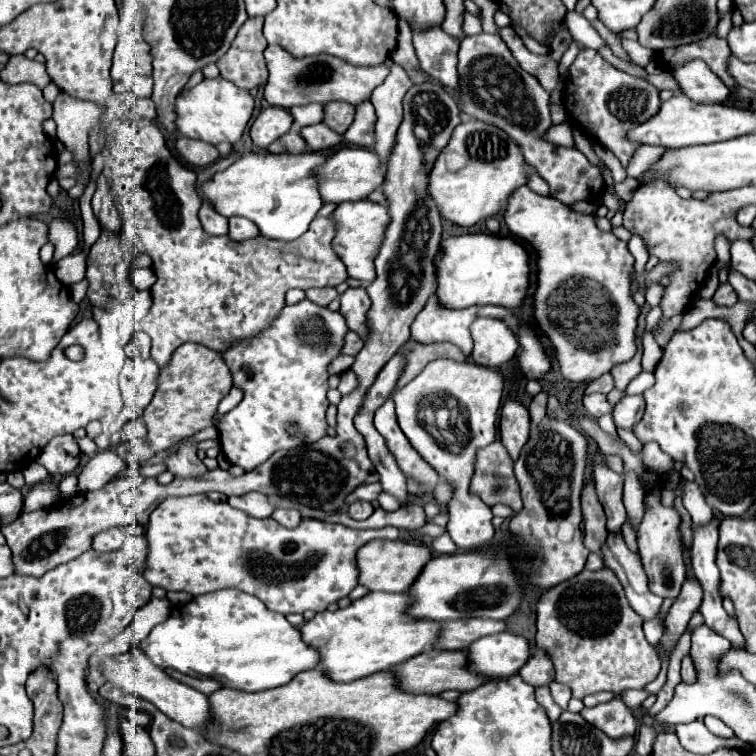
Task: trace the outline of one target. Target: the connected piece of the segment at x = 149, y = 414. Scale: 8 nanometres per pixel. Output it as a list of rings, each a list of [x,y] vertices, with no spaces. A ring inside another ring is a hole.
[[[183,344],[179,346],[169,364],[165,364],[157,378],[157,390],[153,400],[143,410],[143,424],[147,426],[147,438],[125,442],[117,446],[117,454],[125,458],[125,464],[143,464],[151,460],[157,452],[171,448],[183,438],[193,436],[195,432],[215,426],[213,416],[217,414],[217,404],[231,390],[233,378],[223,358],[215,350],[201,344]]]

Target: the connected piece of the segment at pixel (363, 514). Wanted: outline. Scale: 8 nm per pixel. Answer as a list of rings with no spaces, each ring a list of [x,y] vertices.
[[[357,500],[357,502],[353,502],[353,504],[347,508],[347,512],[349,512],[349,516],[351,516],[353,520],[365,520],[365,518],[369,518],[369,516],[373,514],[373,506],[371,506],[371,502]]]

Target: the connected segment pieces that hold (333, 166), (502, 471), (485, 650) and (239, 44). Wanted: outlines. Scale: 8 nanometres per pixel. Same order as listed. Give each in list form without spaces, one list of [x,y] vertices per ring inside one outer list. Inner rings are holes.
[[[341,148],[337,152],[331,152],[325,156],[325,162],[321,168],[315,168],[315,176],[319,182],[319,194],[323,202],[347,202],[347,200],[363,200],[367,198],[375,188],[379,188],[385,180],[385,168],[377,154],[365,148]]]
[[[499,440],[479,450],[475,456],[475,472],[471,478],[471,494],[479,494],[487,506],[505,504],[519,512],[523,508],[519,484],[513,474],[513,462]],[[497,454],[497,462],[495,462]]]
[[[499,632],[495,636],[485,636],[483,640],[475,640],[475,644],[467,648],[467,656],[471,656],[471,668],[475,668],[475,672],[479,672],[481,676],[507,678],[519,672],[519,668],[531,656],[531,650],[533,648],[523,636],[515,636],[511,632]]]
[[[249,18],[237,32],[237,38],[233,40],[227,54],[217,62],[221,76],[245,90],[253,90],[255,86],[265,84],[265,48],[267,40],[263,36],[263,18]]]

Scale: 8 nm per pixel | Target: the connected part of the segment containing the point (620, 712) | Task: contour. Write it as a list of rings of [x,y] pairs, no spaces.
[[[613,698],[607,704],[597,704],[593,708],[583,708],[581,716],[611,738],[635,734],[633,712],[629,706],[625,706],[625,702],[619,702],[619,698]]]

